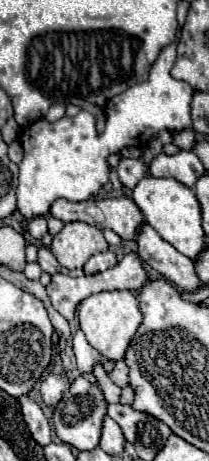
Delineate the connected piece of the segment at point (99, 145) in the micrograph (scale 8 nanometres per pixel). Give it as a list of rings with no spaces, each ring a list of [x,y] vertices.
[[[177,39],[171,45],[167,45],[165,49],[161,49],[159,57],[151,65],[147,81],[135,83],[127,91],[123,91],[121,95],[113,97],[113,113],[107,113],[107,127],[105,127],[103,133],[97,133],[95,117],[89,111],[79,111],[75,117],[63,117],[57,123],[49,123],[47,119],[37,119],[37,121],[33,121],[33,123],[29,123],[21,129],[19,141],[23,145],[23,161],[18,164],[17,211],[25,219],[47,215],[51,203],[59,197],[69,199],[69,201],[91,199],[109,181],[107,157],[111,153],[117,153],[117,151],[121,151],[123,147],[129,147],[129,145],[139,145],[139,143],[143,143],[143,137],[145,137],[145,143],[147,143],[159,131],[179,131],[179,129],[191,127],[191,115],[189,115],[191,107],[189,107],[189,103],[191,103],[191,97],[193,97],[193,89],[187,83],[173,79],[171,73],[169,73],[173,63],[175,63],[175,47],[177,47]]]

